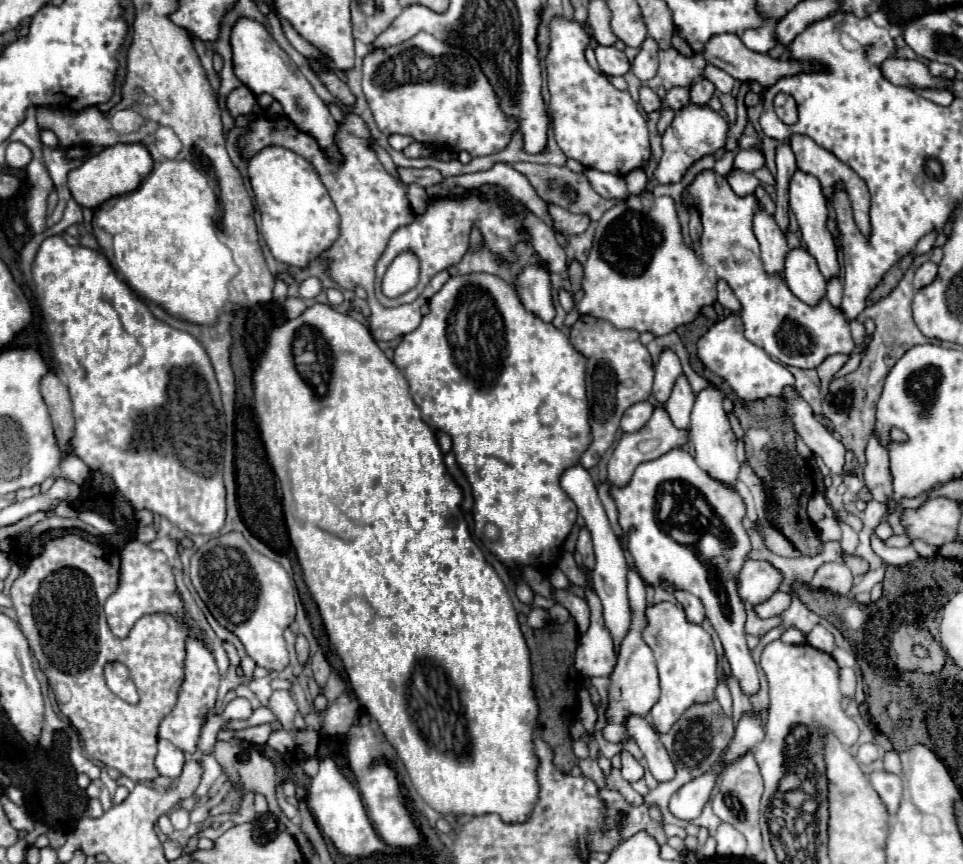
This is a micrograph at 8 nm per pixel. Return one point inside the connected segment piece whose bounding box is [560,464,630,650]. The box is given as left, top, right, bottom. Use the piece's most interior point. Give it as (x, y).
(609, 575)

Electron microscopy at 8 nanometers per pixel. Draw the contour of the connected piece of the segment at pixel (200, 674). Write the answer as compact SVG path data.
M188 634L186 660L184 660L184 680L182 680L182 686L178 690L178 702L172 708L172 712L168 716L164 716L164 720L160 722L158 738L170 740L176 748L180 748L184 752L194 752L198 738L200 738L202 720L212 710L212 706L216 702L218 682L220 682L220 672L218 672L212 650L208 646L204 646L196 634Z

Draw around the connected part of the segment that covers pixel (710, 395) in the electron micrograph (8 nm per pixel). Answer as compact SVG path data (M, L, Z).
M706 386L704 390L698 392L694 408L692 408L692 422L690 422L690 440L696 448L696 464L706 470L712 478L734 484L740 462L736 460L736 436L730 428L726 410L722 406L722 392L714 386Z

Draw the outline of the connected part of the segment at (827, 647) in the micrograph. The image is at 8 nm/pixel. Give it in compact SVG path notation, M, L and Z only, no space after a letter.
M814 626L814 630L806 636L806 642L822 652L828 652L832 654L832 650L836 648L836 642L834 642L834 636L824 628L824 626Z

